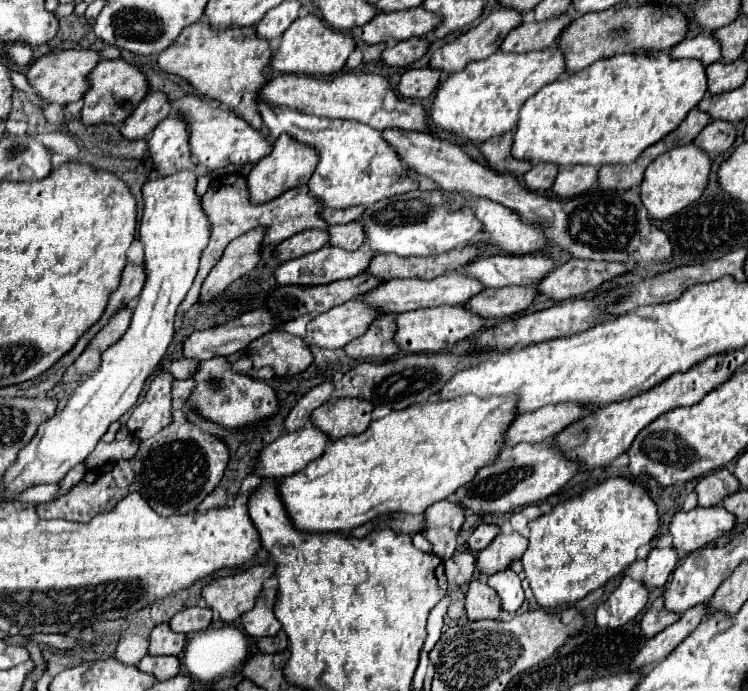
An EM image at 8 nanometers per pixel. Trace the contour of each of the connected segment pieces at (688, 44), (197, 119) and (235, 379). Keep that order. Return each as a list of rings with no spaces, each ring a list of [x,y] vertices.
[[[695,36],[695,38],[683,38],[677,46],[671,48],[671,58],[695,58],[699,62],[713,64],[719,60],[719,44],[711,36]]]
[[[185,96],[179,100],[171,100],[169,104],[175,112],[179,112],[183,116],[183,120],[187,124],[191,156],[197,162],[205,164],[209,170],[223,168],[229,162],[233,162],[235,166],[245,164],[245,162],[255,164],[261,156],[271,152],[271,142],[267,140],[267,136],[263,132],[253,130],[241,116],[237,116],[231,110],[223,110],[221,106],[213,106],[199,96]]]
[[[225,358],[201,362],[193,380],[197,382],[189,406],[193,406],[201,416],[225,426],[225,428],[243,428],[247,424],[261,422],[265,416],[271,416],[277,410],[277,398],[271,386],[251,380],[245,374],[233,372]]]

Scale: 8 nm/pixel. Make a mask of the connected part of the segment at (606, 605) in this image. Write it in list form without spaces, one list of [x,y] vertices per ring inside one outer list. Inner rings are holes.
[[[623,576],[617,590],[597,608],[597,626],[619,628],[635,618],[647,604],[649,588],[641,580]]]

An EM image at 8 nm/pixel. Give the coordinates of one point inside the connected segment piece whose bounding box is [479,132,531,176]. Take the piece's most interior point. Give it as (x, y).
(497, 151)

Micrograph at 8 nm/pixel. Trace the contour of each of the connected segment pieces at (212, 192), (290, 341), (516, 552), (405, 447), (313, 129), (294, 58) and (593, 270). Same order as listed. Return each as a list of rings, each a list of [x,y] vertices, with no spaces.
[[[241,174],[217,176],[211,182],[211,186],[207,188],[207,192],[203,194],[203,208],[205,208],[205,212],[209,214],[209,220],[211,220],[211,240],[209,240],[209,246],[205,248],[205,252],[201,254],[201,264],[199,264],[199,272],[195,276],[195,282],[193,282],[191,290],[187,292],[185,302],[177,310],[177,320],[175,320],[177,330],[181,326],[183,314],[197,302],[199,288],[201,288],[207,272],[221,258],[225,246],[231,240],[247,234],[253,228],[265,228],[265,236],[263,236],[263,248],[265,248],[265,246],[271,246],[271,244],[279,244],[281,240],[297,234],[297,232],[303,232],[303,230],[311,230],[311,228],[325,230],[327,228],[327,224],[317,216],[317,204],[313,204],[313,196],[309,196],[309,192],[305,192],[305,186],[287,190],[285,194],[281,194],[279,198],[269,200],[269,202],[251,204],[249,194],[247,194],[247,180]]]
[[[281,330],[267,332],[253,342],[253,370],[269,366],[277,376],[297,374],[303,372],[311,360],[309,346],[299,336]]]
[[[513,532],[513,534],[497,534],[493,542],[477,554],[477,568],[481,574],[493,574],[501,568],[509,568],[511,562],[521,560],[527,548],[527,538]]]
[[[461,396],[461,398],[453,398],[453,400],[445,400],[445,402],[425,402],[425,404],[417,404],[413,408],[401,410],[401,412],[389,412],[385,418],[381,420],[373,420],[369,424],[369,428],[359,434],[359,436],[347,436],[341,440],[335,440],[329,444],[329,448],[323,452],[323,456],[319,456],[317,460],[309,462],[303,470],[291,474],[291,476],[283,476],[277,480],[277,492],[279,498],[287,510],[287,516],[291,518],[293,526],[301,532],[349,532],[357,526],[363,526],[365,522],[379,518],[383,514],[391,514],[391,512],[405,512],[405,514],[423,514],[427,510],[427,506],[445,500],[449,494],[453,494],[461,484],[467,484],[477,468],[491,464],[493,458],[497,458],[497,454],[501,452],[501,436],[503,430],[513,422],[513,396],[491,396],[491,398],[477,398],[477,396]]]
[[[259,102],[257,108],[261,112],[263,126],[273,140],[281,134],[289,134],[293,140],[307,144],[319,152],[319,164],[307,186],[321,206],[333,210],[349,206],[369,206],[377,200],[417,188],[417,180],[411,180],[407,168],[403,170],[399,156],[381,138],[379,130],[373,130],[371,126],[357,120],[319,118],[283,106],[273,108],[263,102]]]
[[[307,14],[297,18],[281,38],[277,52],[271,56],[271,68],[281,74],[305,74],[305,76],[329,76],[339,72],[349,54],[355,50],[355,42],[351,36],[337,32],[323,24],[315,14]]]
[[[569,260],[567,264],[549,272],[539,284],[537,292],[549,300],[567,300],[583,296],[603,282],[627,272],[625,264],[613,262],[589,262],[589,260]]]

